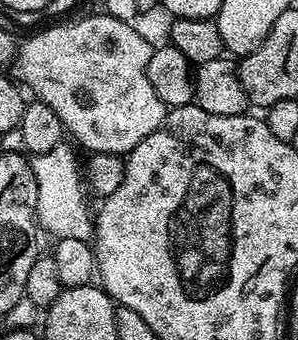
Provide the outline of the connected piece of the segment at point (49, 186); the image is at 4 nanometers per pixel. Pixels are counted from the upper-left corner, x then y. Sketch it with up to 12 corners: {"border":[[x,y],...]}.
{"border":[[62,142],[30,159],[36,221],[54,239],[94,239],[81,166]]}

